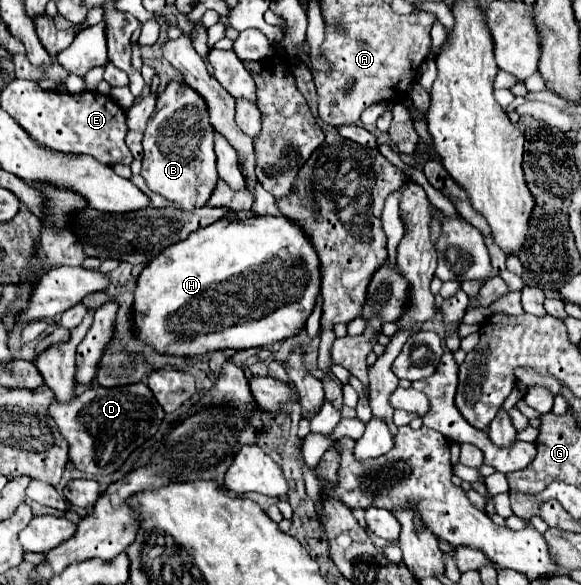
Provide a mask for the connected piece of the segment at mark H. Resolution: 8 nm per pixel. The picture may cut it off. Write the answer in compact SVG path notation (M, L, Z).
M257 215L243 221L219 219L195 231L185 241L161 251L161 255L141 271L131 307L133 321L139 325L135 337L163 355L175 353L177 349L177 357L265 347L293 337L305 325L319 287L319 257L293 221L271 215Z

